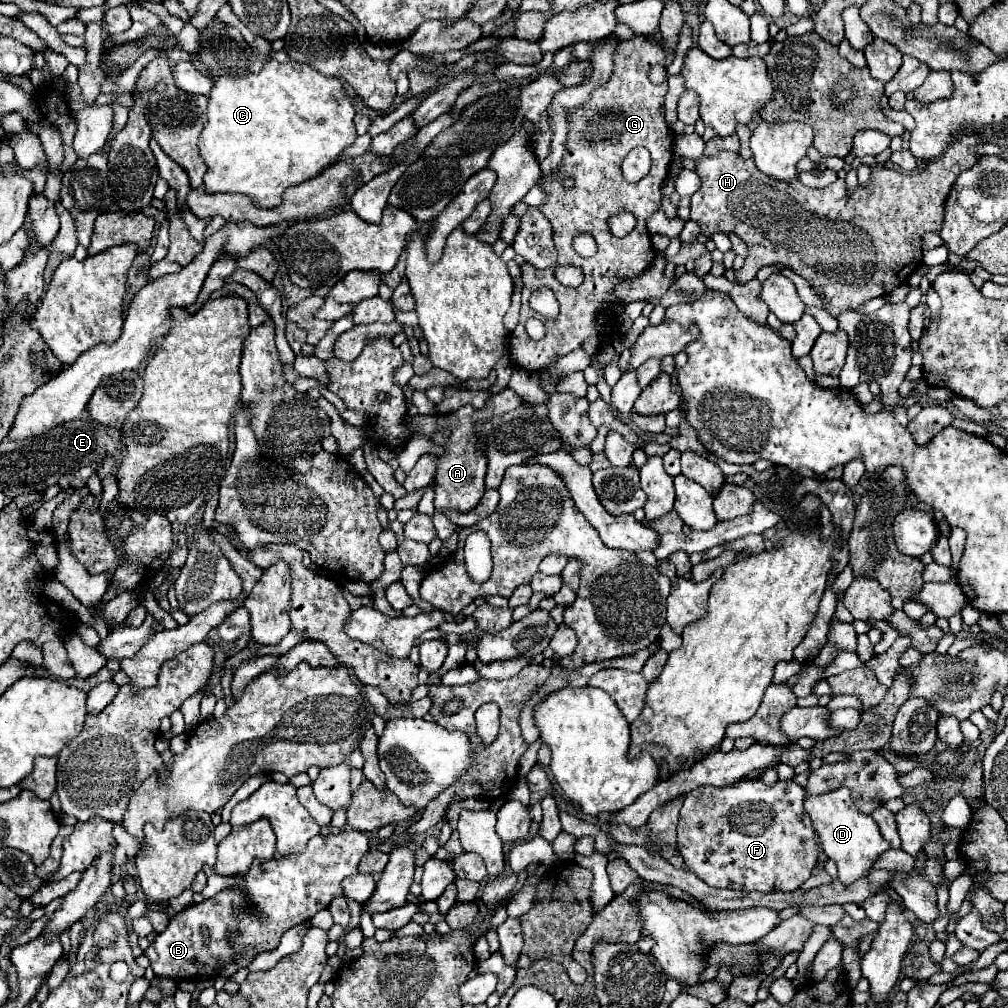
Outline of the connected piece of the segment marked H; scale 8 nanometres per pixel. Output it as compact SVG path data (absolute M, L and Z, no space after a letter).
M967 125L967 127L963 127L963 129L959 131L959 135L955 135L955 141L947 145L947 149L939 155L939 159L935 159L935 161L931 161L931 163L927 165L927 169L925 169L923 173L905 175L905 173L895 171L895 169L875 169L875 171L871 171L871 177L869 177L867 185L865 185L865 187L857 185L855 191L853 191L853 195L847 195L847 185L845 185L843 179L837 179L833 185L823 187L823 189L811 189L811 187L805 187L801 181L789 181L789 183L787 183L787 181L773 179L773 177L761 173L761 171L755 167L755 161L753 161L753 159L741 159L737 153L727 153L727 151L723 151L723 153L717 153L715 157L701 157L701 159L697 161L697 175L701 177L701 183L703 183L703 185L701 185L701 189L691 197L691 219L701 225L701 233L705 233L705 235L713 235L715 231L723 231L723 233L735 231L735 233L743 239L743 243L747 245L748 255L745 258L743 267L735 272L737 283L747 283L747 281L755 279L757 271L759 271L763 265L783 263L785 267L793 269L797 275L801 275L803 279L807 279L807 281L811 283L813 291L817 291L817 295L821 295L821 297L825 299L825 303L829 305L829 315L837 319L839 313L859 309L859 307L865 305L867 301L871 301L871 299L875 299L875 297L881 297L881 295L889 295L895 287L907 283L909 275L921 265L921 259L923 259L923 255L921 255L921 239L923 239L923 235L925 235L927 231L935 231L935 233L941 231L943 217L945 217L945 201L947 201L947 195L949 195L949 191L951 191L955 179L957 179L965 169L973 167L973 165L979 161L981 155L975 153L975 147L981 145L981 143L983 143L983 137L979 137L977 129Z

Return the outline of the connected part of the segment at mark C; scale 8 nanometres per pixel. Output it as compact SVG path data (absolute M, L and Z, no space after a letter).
M267 61L257 75L217 77L209 93L207 123L199 137L199 153L205 159L207 173L203 177L205 193L241 193L251 197L257 207L275 207L283 189L303 183L325 167L355 141L353 125L355 109L343 93L343 85L335 77L323 77L319 71L303 63Z

